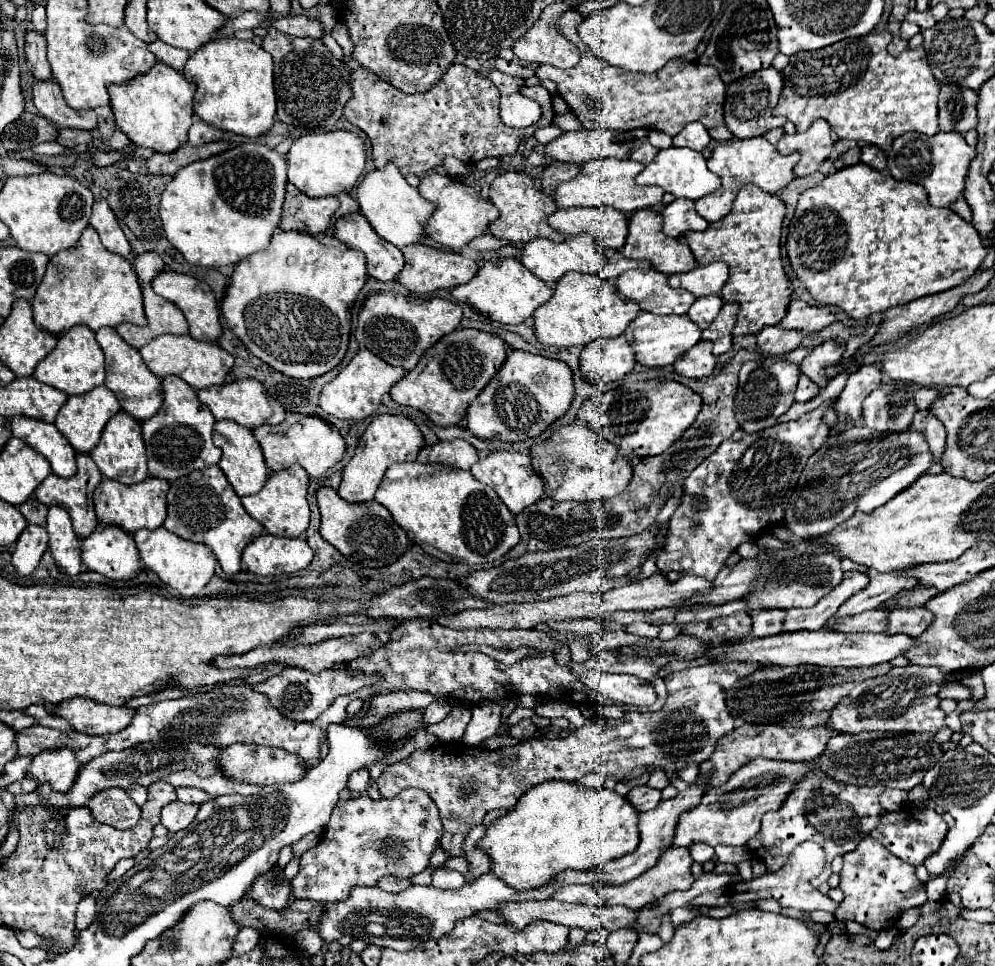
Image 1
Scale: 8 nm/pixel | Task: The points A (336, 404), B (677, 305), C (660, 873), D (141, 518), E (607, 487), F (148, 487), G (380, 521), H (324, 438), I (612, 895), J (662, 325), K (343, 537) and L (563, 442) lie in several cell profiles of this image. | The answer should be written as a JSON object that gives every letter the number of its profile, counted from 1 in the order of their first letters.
{"A":1,"B":2,"C":3,"D":4,"E":5,"F":4,"G":6,"H":7,"I":3,"J":8,"K":6,"L":5}

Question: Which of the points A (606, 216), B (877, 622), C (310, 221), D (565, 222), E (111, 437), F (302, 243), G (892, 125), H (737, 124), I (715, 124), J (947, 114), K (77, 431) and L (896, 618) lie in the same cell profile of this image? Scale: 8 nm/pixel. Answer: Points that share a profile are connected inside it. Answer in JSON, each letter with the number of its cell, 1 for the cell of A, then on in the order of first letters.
{"A":1,"B":2,"C":3,"D":1,"E":4,"F":5,"G":6,"H":7,"I":8,"J":9,"K":10,"L":11}

